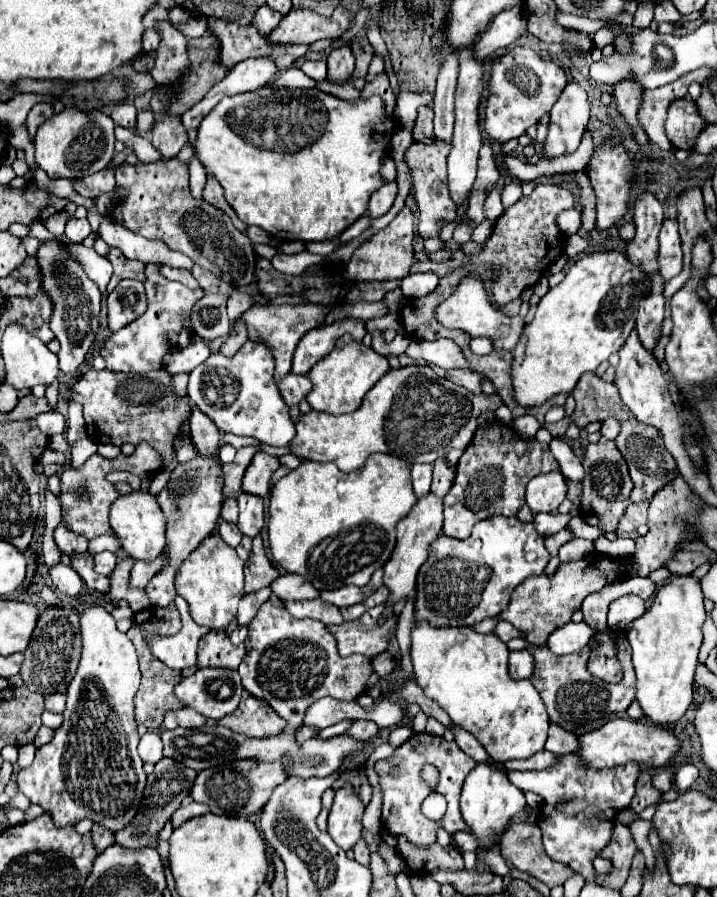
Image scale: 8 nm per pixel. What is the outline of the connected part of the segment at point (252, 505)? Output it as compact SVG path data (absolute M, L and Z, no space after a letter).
M239 494L237 498L239 502L239 522L237 528L241 530L241 534L255 538L263 524L265 524L265 506L261 498L255 498L253 494Z

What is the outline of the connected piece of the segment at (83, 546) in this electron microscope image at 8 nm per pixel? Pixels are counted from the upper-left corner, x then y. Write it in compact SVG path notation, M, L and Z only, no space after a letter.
M57 526L53 532L53 538L61 556L71 556L73 552L75 554L87 552L87 540L79 538L77 534L71 534L71 530L67 530L65 526Z

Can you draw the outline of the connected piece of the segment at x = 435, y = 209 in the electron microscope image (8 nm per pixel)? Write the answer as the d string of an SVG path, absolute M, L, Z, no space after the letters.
M435 140L431 146L423 144L411 144L405 152L405 164L411 170L411 190L415 194L419 212L421 212L421 236L423 238L437 238L441 232L439 220L453 220L457 216L457 208L449 198L449 188L447 188L447 154L449 154L449 144Z

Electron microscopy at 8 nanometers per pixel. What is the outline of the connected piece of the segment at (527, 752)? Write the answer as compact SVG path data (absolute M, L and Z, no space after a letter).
M419 622L419 624L415 624L415 628L411 632L411 640L413 640L413 644L411 644L411 660L413 660L413 670L415 670L417 684L423 688L423 692L429 698L433 698L443 710L447 710L447 714L451 716L453 722L457 722L461 728L465 728L467 732L471 732L495 762L523 760L523 758L533 756L535 752L543 750L545 740L547 740L547 730L549 730L549 716L547 716L545 704L543 704L537 688L531 684L529 679L513 680L509 676L509 672L507 672L507 656L509 656L509 650L507 650L507 646L503 642L499 642L499 638L495 638L493 634L475 634L471 628L431 628L427 622Z

